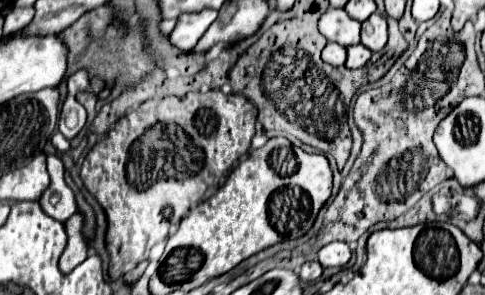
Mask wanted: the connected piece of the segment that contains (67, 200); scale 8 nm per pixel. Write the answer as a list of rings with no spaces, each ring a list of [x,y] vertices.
[[[65,178],[64,187],[56,187],[56,185],[58,185],[58,183],[52,183],[52,179],[50,179],[50,185],[42,194],[39,202],[43,211],[47,215],[50,215],[53,219],[64,223],[66,219],[70,219],[70,215],[74,215],[74,213],[78,211],[78,207],[76,207],[76,197],[74,197],[74,191],[72,191],[72,189],[70,189],[66,184]]]

